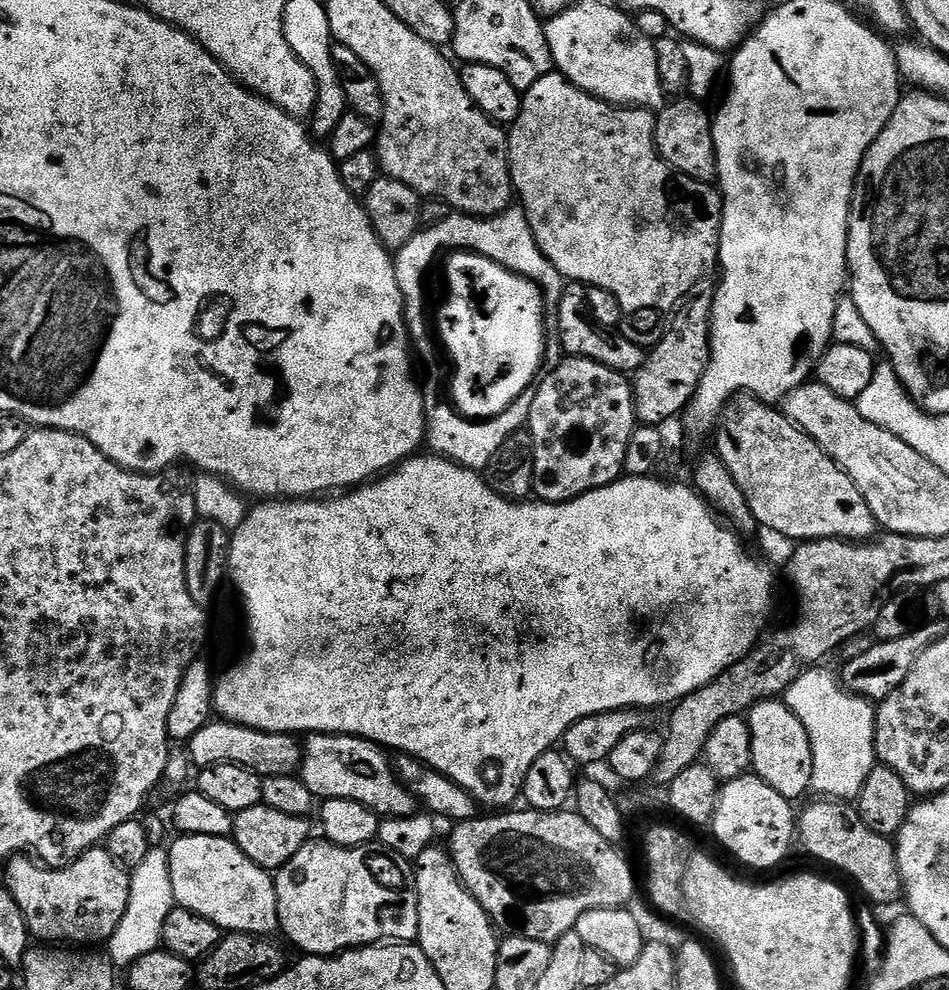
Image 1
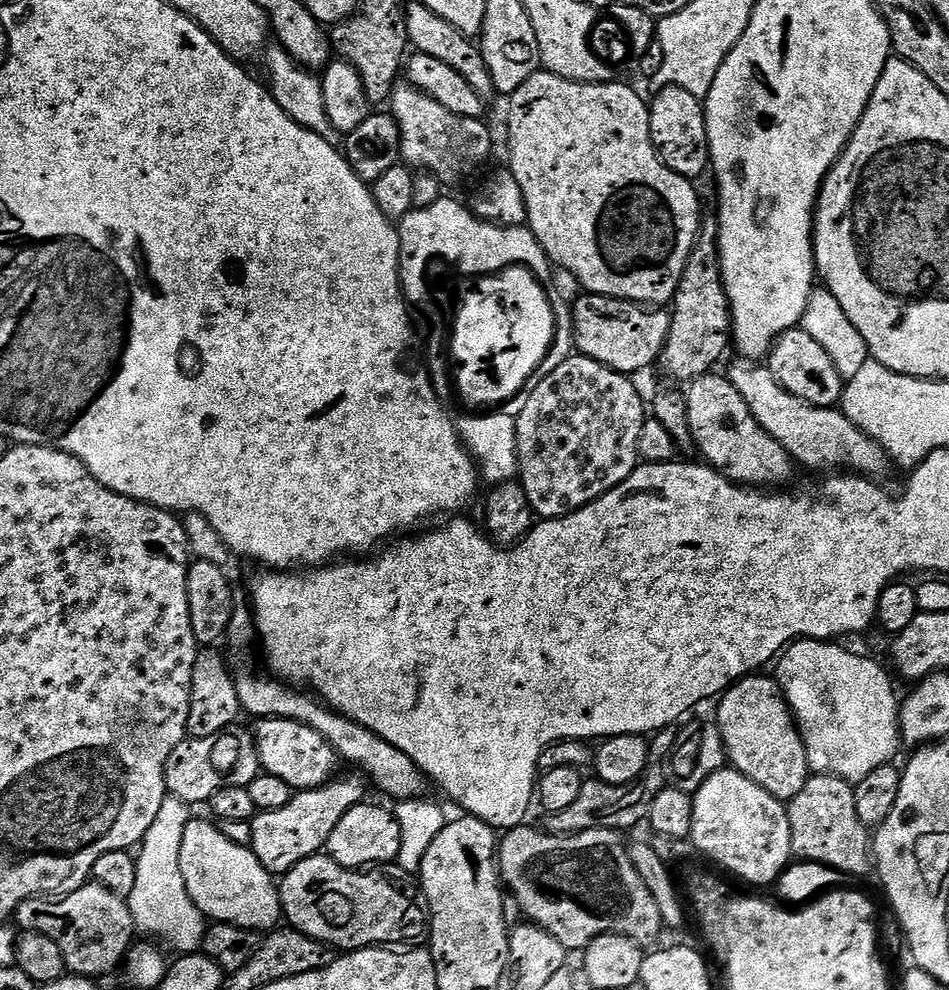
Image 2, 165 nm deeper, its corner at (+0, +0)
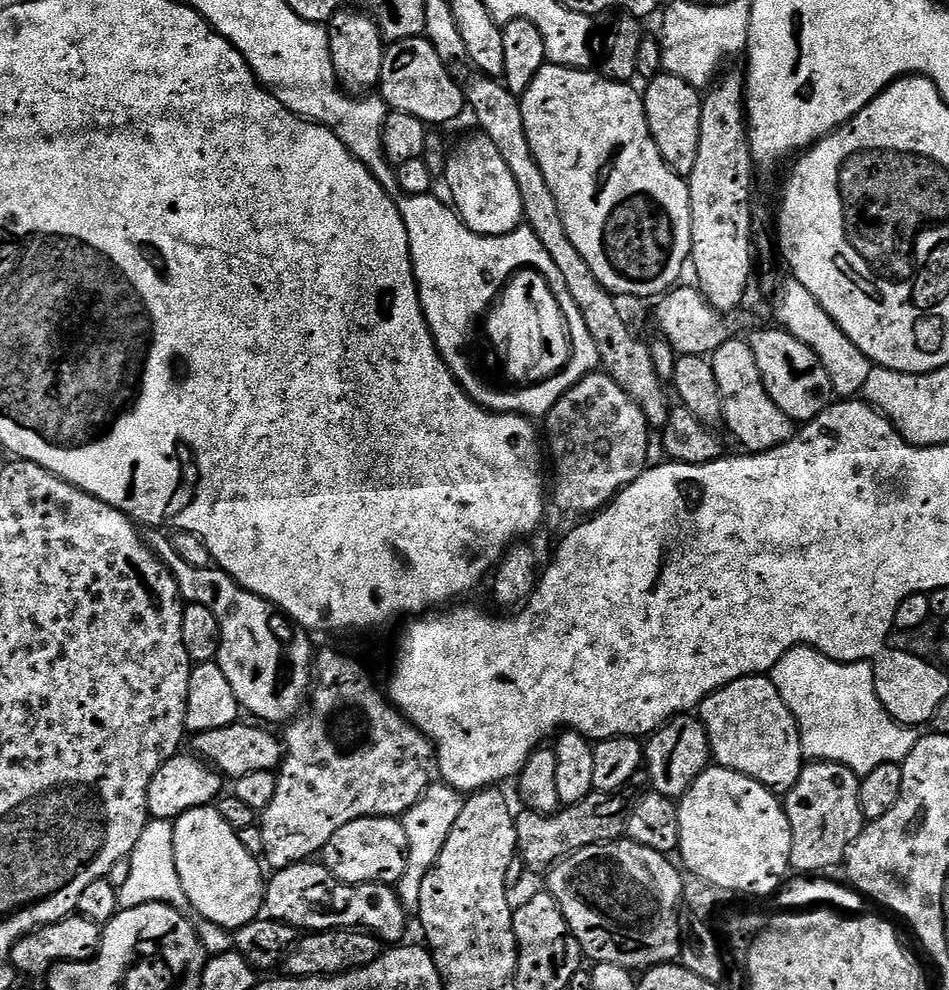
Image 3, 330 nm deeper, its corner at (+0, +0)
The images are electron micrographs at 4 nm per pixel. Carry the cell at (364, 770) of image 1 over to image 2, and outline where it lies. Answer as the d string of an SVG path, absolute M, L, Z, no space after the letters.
M265 716L255 721L254 735L260 767L267 775L282 778L293 790L320 788L337 775L342 761L336 751L324 741L318 730L310 730L302 722L277 716Z

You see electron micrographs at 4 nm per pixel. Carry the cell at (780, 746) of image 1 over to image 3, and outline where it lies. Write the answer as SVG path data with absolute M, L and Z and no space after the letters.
M767 675L743 676L712 692L698 705L698 718L708 732L712 760L719 767L741 772L777 794L786 794L798 782L806 763L800 731Z

